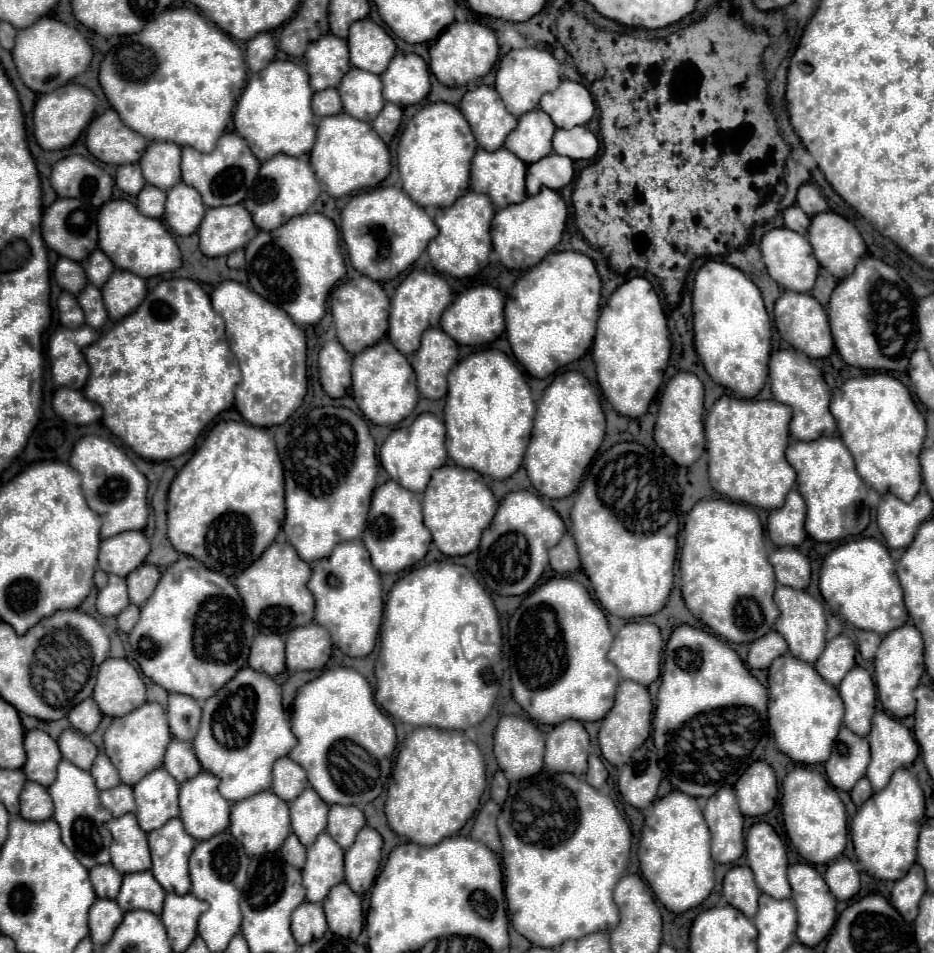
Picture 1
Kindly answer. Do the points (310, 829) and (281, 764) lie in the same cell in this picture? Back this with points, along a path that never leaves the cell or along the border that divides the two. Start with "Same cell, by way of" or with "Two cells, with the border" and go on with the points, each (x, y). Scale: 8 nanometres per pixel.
Two cells, with the border (289, 802), (292, 802), (294, 799), (297, 799), (298, 795), (301, 795), (309, 786)

